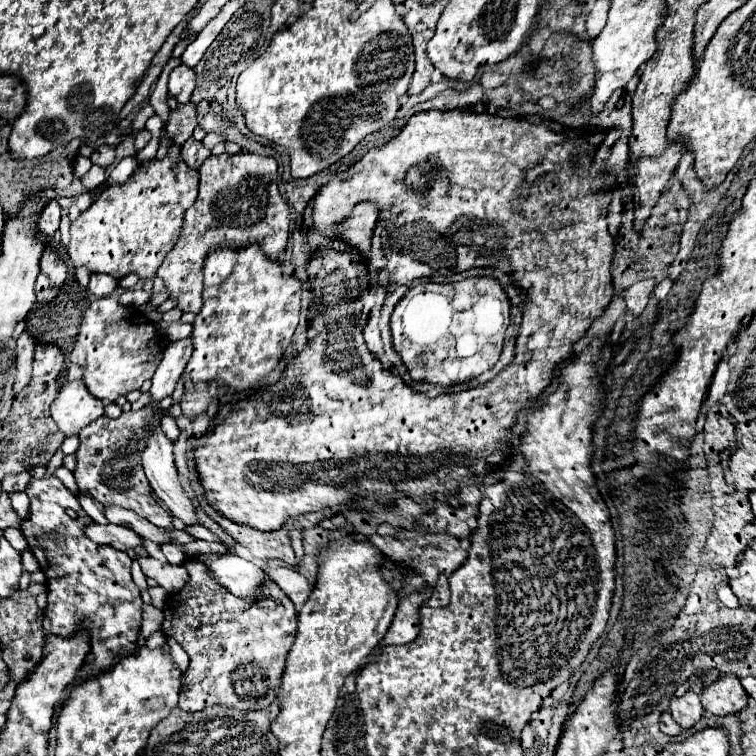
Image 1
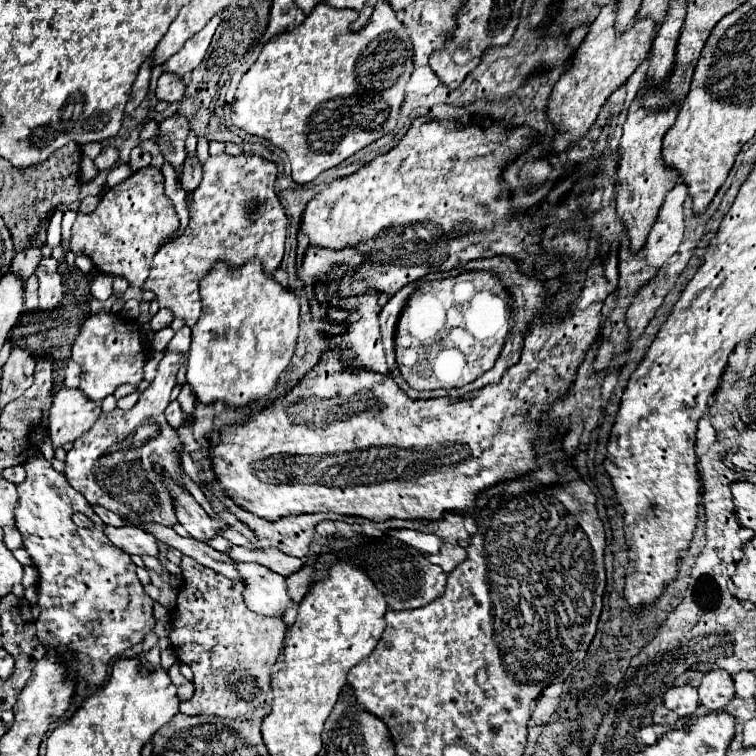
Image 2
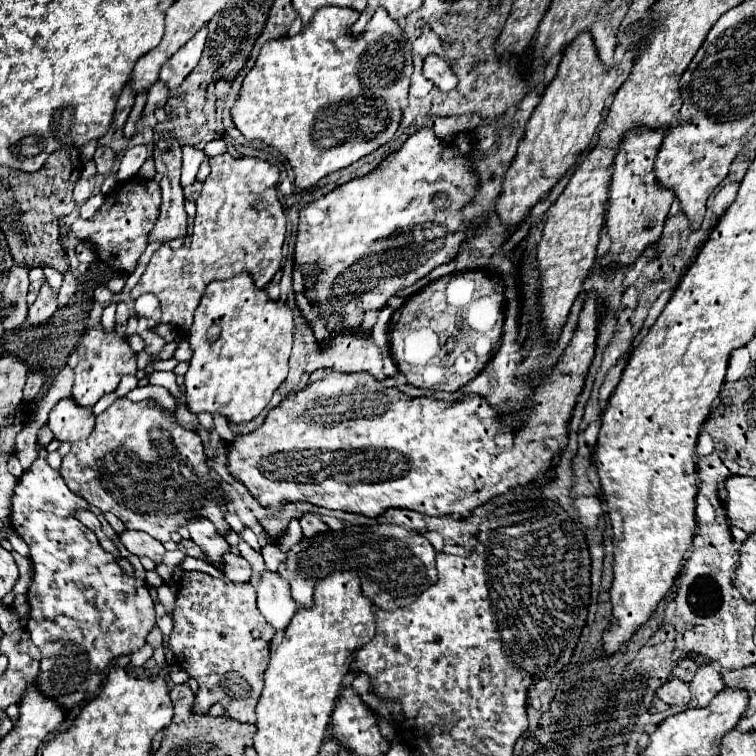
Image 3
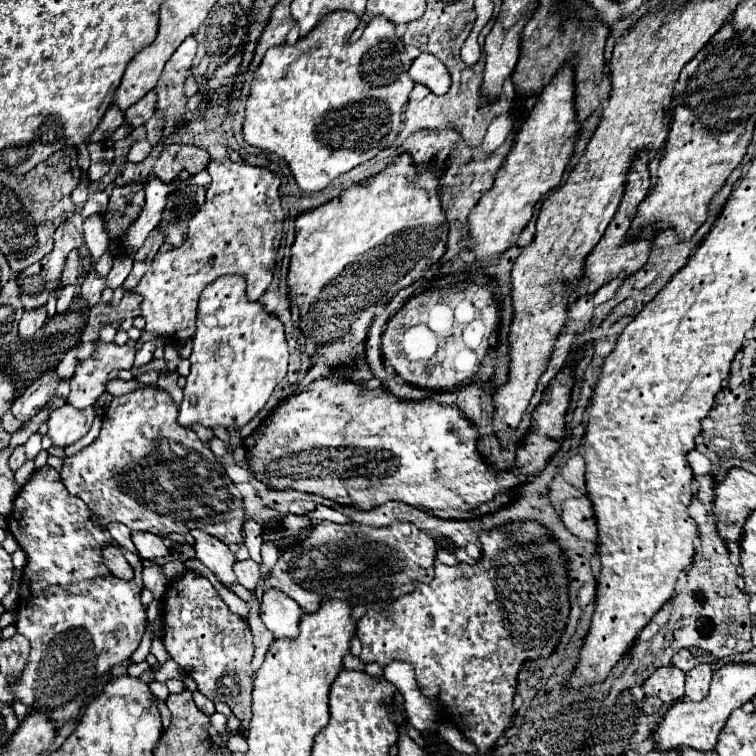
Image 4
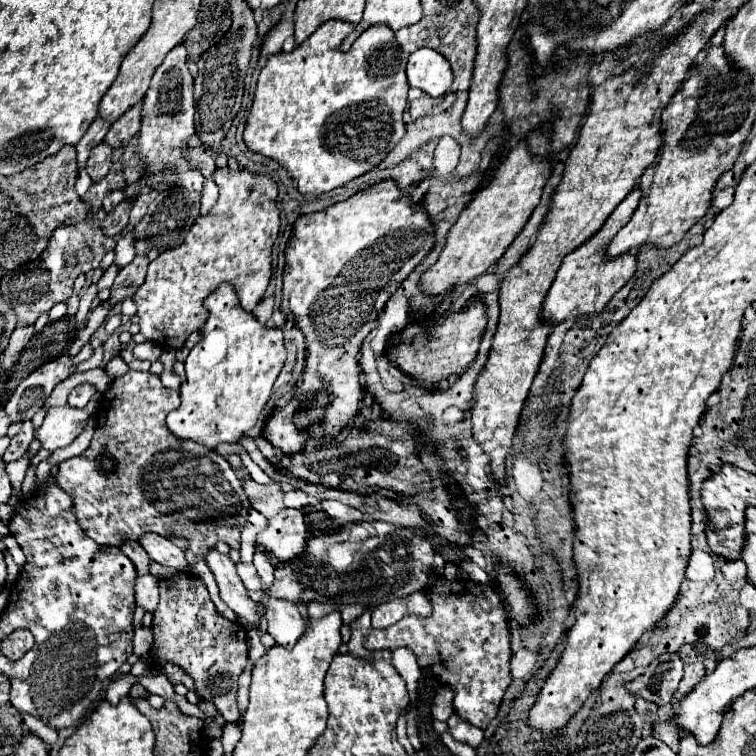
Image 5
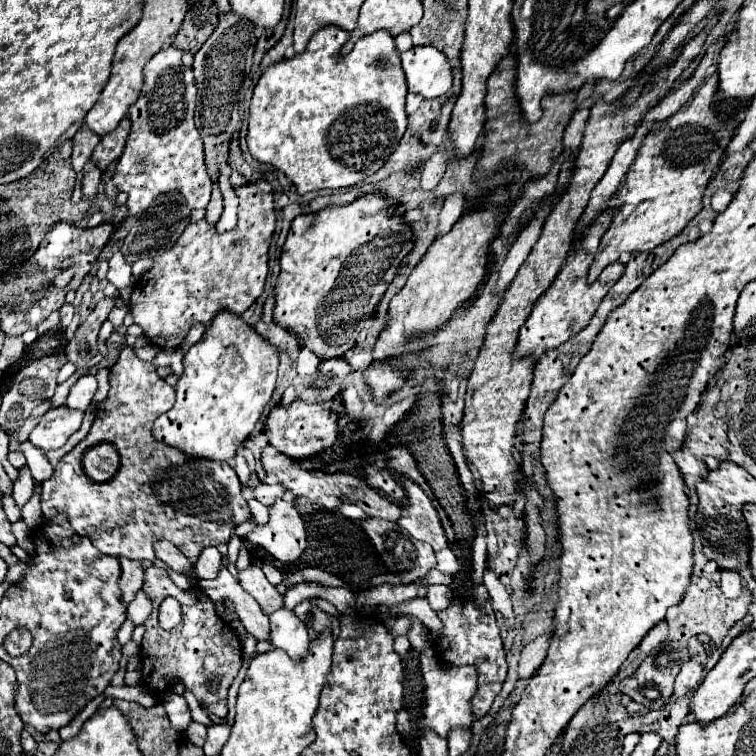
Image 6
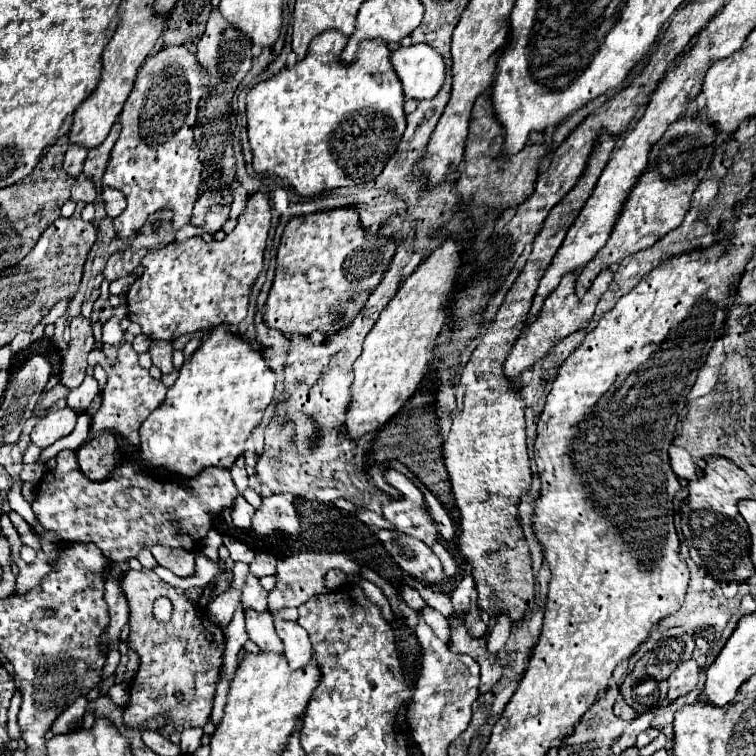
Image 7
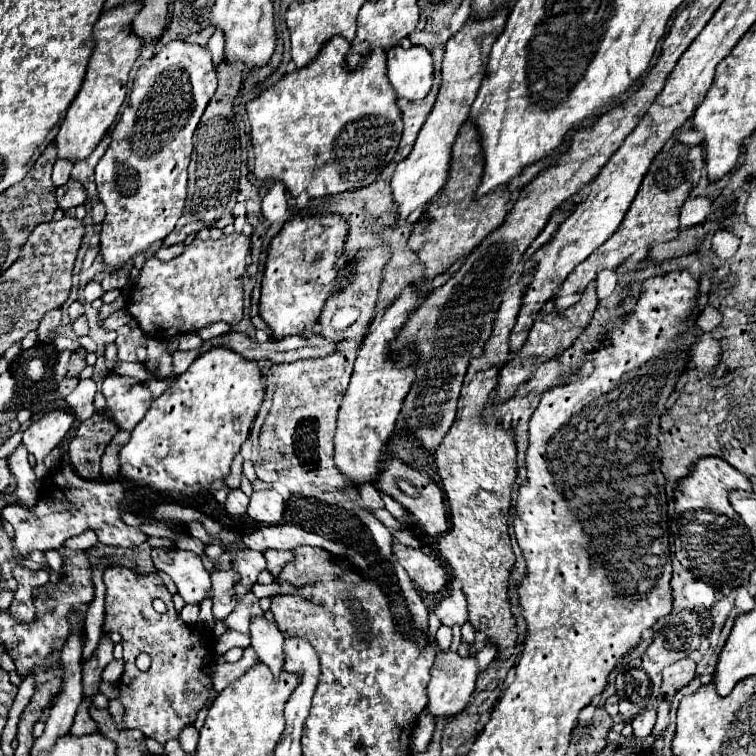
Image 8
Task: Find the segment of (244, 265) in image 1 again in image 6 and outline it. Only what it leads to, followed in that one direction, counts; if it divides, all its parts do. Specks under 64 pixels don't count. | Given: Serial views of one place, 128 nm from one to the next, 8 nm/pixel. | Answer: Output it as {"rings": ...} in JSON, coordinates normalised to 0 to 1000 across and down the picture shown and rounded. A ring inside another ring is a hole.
{"rings":[[[291,413],[272,434],[265,452],[259,452],[243,471],[243,492],[233,508],[230,540],[217,545],[201,566],[206,585],[222,587],[251,606],[280,606],[288,611],[304,611],[328,574],[336,569],[349,537],[357,532],[365,511],[368,468],[362,458],[341,444],[320,421],[307,413]]]}

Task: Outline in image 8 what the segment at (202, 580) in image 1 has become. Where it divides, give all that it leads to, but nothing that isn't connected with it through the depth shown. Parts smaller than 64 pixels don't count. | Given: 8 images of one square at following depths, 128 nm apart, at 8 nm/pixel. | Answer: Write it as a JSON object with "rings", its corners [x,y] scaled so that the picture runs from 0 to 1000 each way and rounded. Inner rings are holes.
{"rings":[[[148,749],[138,754],[135,765],[140,772],[135,833],[153,833],[161,841],[164,854],[167,881],[156,905],[156,926],[164,934],[164,958],[167,963],[180,963],[190,974],[218,984],[225,976],[235,976],[235,968],[246,960],[246,955],[259,952],[262,939],[275,926],[275,910],[280,907],[275,881],[283,873],[283,849],[272,833],[233,823],[228,788],[206,757],[183,759],[164,749]],[[204,791],[214,791],[220,796],[217,812],[209,812],[201,804]],[[185,862],[193,862],[201,870],[201,881],[193,889],[185,889],[177,881]]]}

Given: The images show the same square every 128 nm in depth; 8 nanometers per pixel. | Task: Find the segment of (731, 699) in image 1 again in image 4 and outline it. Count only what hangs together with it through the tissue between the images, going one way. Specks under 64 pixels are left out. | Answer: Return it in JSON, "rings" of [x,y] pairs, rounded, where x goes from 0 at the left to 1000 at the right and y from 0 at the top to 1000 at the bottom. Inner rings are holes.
{"rings":[[[921,878],[913,889],[907,889],[907,923],[929,926],[937,918],[939,902],[942,902],[942,884],[937,878]]]}

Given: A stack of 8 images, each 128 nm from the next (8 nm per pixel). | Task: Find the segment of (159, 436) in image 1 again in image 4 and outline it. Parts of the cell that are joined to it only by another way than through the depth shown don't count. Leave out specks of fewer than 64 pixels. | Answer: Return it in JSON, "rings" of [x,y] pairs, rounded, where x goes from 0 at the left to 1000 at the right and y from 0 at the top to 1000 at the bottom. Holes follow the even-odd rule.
{"rings":[[[254,701],[257,709],[257,728],[259,738],[278,751],[278,757],[299,775],[304,778],[312,772],[310,765],[310,733],[302,728],[299,720],[294,720],[288,712],[267,704],[267,701]]]}

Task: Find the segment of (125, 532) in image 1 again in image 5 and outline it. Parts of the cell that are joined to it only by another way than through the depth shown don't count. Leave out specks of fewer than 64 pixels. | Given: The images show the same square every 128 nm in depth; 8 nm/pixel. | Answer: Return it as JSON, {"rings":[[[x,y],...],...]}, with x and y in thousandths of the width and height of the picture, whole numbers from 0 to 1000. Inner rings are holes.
{"rings":[[[190,706],[185,712],[185,720],[204,743],[217,746],[217,749],[228,749],[233,754],[246,751],[243,730],[225,712],[217,712],[212,706]]]}

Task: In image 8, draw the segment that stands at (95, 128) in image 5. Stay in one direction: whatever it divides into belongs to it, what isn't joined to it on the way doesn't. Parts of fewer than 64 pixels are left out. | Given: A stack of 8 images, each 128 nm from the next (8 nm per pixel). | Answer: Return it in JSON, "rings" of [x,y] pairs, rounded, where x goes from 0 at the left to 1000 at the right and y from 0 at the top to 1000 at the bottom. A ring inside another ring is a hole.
{"rings":[[[74,212],[71,228],[69,228],[69,241],[74,249],[85,246],[93,238],[93,225],[95,225],[95,217],[90,212]]]}

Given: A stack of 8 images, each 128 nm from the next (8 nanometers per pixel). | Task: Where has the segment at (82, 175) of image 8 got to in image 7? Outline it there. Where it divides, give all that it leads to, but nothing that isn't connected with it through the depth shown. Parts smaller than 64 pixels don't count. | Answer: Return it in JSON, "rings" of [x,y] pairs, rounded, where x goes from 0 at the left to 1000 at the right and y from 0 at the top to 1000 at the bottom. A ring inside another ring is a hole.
{"rings":[[[153,161],[143,177],[143,183],[119,201],[119,206],[111,212],[111,222],[108,222],[108,230],[122,238],[127,246],[132,243],[132,235],[135,235],[135,228],[140,222],[140,214],[143,214],[143,206],[146,206],[146,198],[151,193],[151,188],[156,185],[156,177],[159,177],[159,164]]]}

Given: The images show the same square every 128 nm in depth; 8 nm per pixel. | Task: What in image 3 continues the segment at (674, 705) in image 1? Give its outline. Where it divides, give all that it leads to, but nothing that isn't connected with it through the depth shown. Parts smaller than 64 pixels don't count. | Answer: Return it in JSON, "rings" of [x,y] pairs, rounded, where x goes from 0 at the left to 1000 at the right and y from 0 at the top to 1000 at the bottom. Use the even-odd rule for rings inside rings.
{"rings":[[[886,897],[884,902],[878,902],[868,913],[868,921],[873,926],[878,926],[881,931],[910,931],[913,929],[910,905],[905,899],[897,899],[897,897]]]}

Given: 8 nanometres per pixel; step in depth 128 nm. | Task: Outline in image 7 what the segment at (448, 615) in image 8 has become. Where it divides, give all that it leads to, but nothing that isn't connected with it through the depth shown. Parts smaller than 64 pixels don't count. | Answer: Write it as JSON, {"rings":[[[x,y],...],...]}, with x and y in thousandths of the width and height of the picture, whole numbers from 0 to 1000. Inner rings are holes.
{"rings":[[[616,762],[603,780],[595,783],[595,796],[601,802],[603,810],[611,810],[616,812],[619,804],[622,804],[622,788],[627,783],[627,770],[624,770],[624,762]]]}

